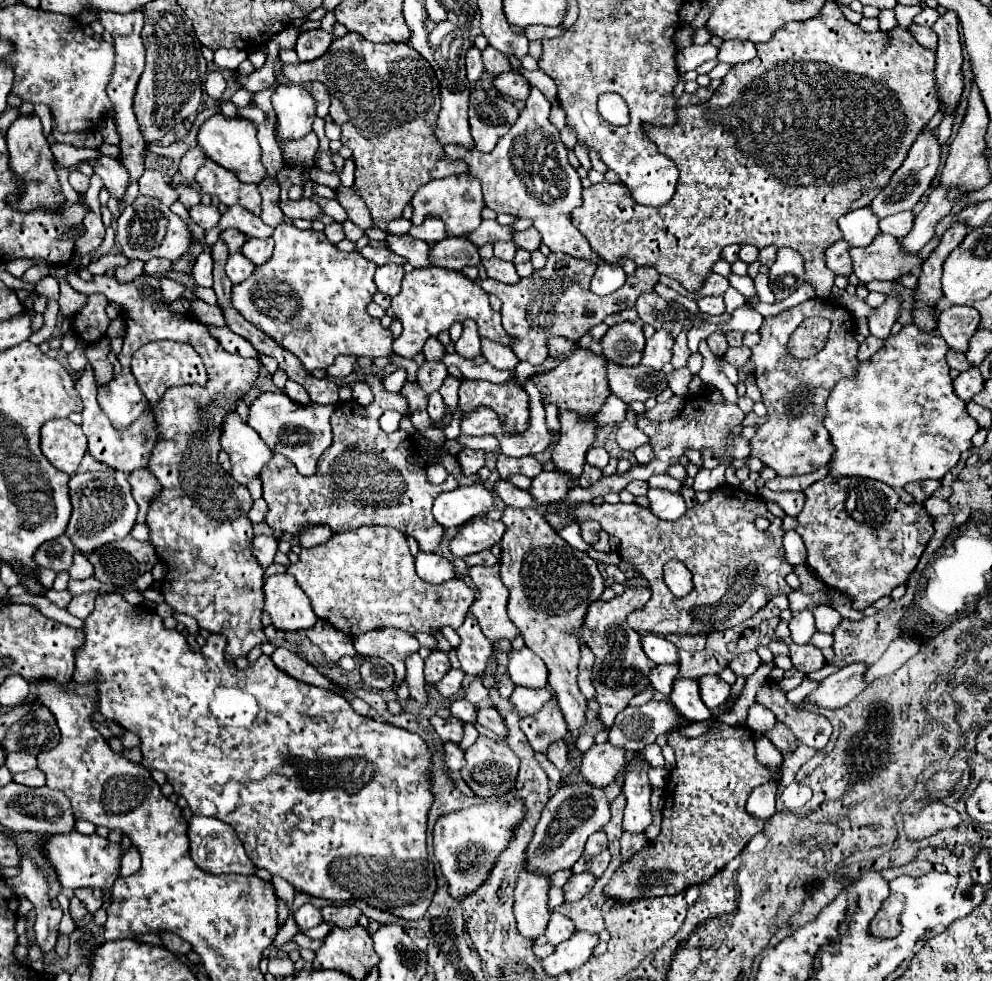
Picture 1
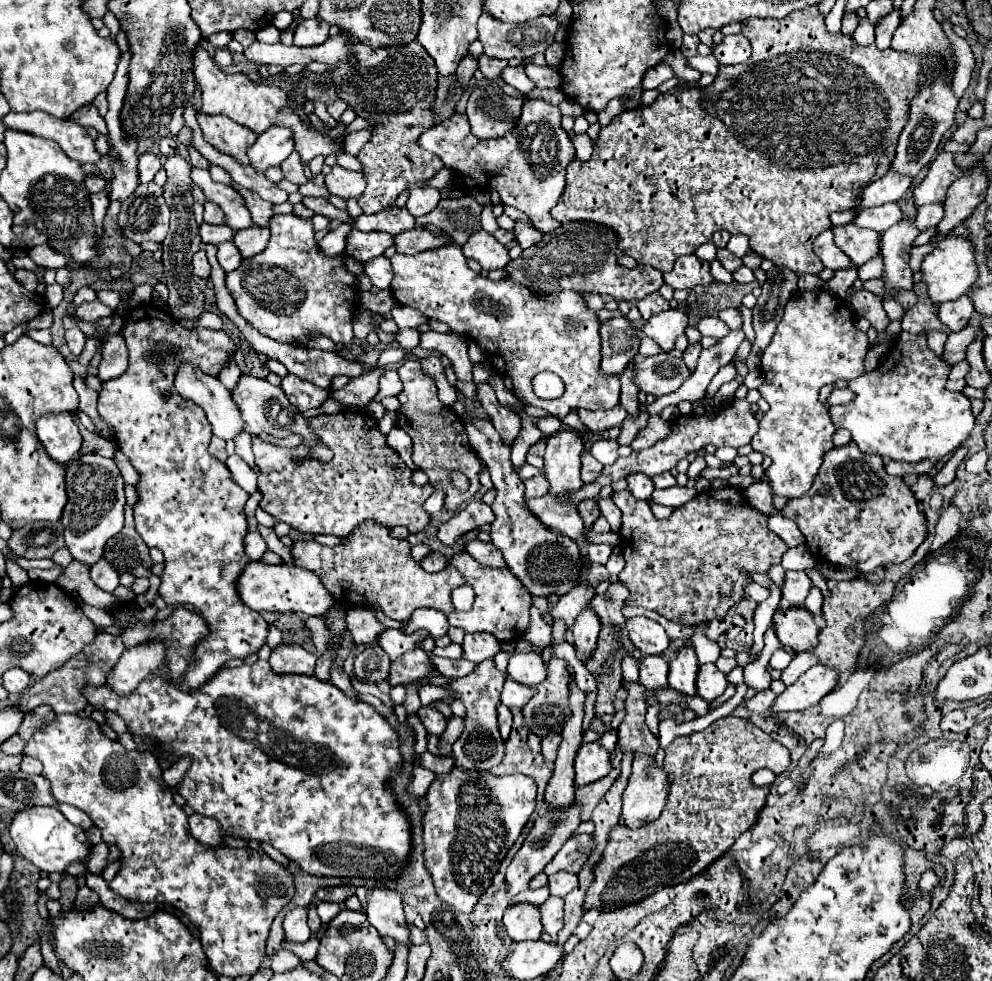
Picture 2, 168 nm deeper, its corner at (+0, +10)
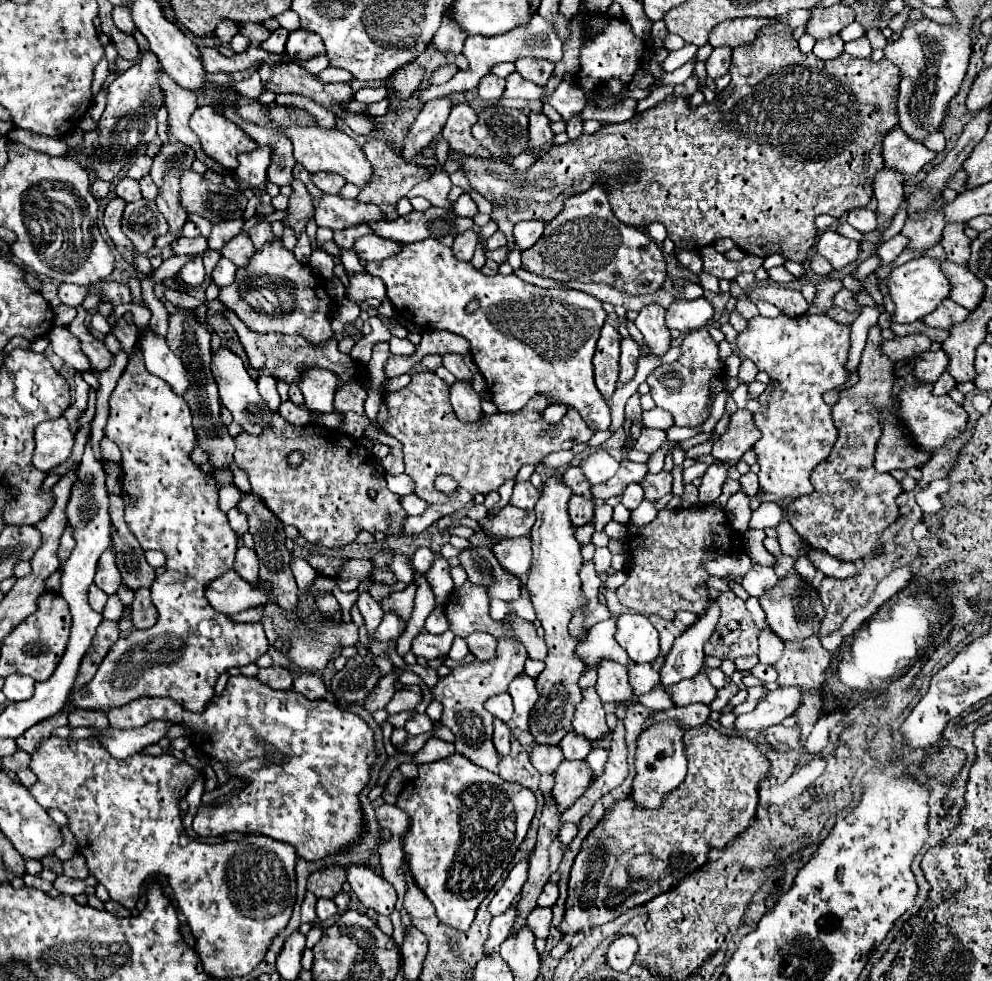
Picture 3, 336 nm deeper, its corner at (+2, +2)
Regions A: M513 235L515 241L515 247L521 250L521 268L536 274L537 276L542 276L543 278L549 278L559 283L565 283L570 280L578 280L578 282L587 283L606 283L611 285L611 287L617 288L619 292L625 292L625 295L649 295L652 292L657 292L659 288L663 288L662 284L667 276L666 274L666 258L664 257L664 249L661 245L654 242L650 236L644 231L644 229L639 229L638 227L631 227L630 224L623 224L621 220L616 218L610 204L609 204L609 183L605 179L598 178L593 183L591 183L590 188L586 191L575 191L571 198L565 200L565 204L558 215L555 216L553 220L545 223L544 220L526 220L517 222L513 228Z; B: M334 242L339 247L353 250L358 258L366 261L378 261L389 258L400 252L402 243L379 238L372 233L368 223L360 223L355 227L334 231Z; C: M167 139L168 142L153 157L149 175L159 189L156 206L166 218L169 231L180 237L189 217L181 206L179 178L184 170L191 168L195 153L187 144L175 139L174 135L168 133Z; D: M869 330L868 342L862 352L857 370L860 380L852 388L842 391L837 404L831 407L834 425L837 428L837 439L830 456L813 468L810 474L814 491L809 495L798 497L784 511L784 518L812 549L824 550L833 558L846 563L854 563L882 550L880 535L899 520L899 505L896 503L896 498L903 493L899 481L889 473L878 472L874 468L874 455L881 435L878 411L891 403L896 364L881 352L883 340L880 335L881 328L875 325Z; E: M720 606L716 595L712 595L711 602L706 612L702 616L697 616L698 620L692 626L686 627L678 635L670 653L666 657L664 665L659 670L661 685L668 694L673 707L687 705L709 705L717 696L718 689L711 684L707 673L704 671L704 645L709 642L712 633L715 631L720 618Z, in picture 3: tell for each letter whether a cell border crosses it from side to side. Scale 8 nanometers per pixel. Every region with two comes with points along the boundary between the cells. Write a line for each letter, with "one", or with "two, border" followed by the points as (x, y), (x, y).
A: two, border (546, 223), (543, 232), (537, 240), (521, 251)
B: two, border (371, 233), (364, 234), (352, 245), (352, 248)
C: one
D: one
E: two, border (703, 670), (691, 677), (681, 679), (670, 686), (664, 687)

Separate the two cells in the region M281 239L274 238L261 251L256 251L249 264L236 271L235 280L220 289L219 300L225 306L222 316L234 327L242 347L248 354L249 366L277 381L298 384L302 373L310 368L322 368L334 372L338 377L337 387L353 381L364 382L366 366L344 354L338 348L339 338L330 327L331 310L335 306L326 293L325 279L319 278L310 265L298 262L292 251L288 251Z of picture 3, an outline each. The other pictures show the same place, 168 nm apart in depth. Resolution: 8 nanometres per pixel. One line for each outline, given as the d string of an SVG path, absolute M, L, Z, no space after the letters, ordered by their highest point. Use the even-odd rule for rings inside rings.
M274 238L261 251L256 251L249 264L236 271L235 280L220 289L219 300L234 311L250 331L266 334L297 334L309 344L319 345L337 336L330 327L331 310L335 306L326 293L325 279L319 278L310 265L298 262L281 239Z
M225 307L223 309L222 316L234 327L242 347L248 354L249 366L255 368L255 370L259 370L261 373L267 374L267 376L272 376L277 381L284 381L286 384L292 384L293 382L298 384L302 373L310 368L322 368L334 372L334 375L338 377L338 388L353 381L364 382L366 366L362 365L362 362L354 360L351 354L340 352L338 336L323 341L319 345L312 345L297 334L283 335L274 332L259 334L250 331L250 328L246 327L246 324L243 324L242 320L230 308Z

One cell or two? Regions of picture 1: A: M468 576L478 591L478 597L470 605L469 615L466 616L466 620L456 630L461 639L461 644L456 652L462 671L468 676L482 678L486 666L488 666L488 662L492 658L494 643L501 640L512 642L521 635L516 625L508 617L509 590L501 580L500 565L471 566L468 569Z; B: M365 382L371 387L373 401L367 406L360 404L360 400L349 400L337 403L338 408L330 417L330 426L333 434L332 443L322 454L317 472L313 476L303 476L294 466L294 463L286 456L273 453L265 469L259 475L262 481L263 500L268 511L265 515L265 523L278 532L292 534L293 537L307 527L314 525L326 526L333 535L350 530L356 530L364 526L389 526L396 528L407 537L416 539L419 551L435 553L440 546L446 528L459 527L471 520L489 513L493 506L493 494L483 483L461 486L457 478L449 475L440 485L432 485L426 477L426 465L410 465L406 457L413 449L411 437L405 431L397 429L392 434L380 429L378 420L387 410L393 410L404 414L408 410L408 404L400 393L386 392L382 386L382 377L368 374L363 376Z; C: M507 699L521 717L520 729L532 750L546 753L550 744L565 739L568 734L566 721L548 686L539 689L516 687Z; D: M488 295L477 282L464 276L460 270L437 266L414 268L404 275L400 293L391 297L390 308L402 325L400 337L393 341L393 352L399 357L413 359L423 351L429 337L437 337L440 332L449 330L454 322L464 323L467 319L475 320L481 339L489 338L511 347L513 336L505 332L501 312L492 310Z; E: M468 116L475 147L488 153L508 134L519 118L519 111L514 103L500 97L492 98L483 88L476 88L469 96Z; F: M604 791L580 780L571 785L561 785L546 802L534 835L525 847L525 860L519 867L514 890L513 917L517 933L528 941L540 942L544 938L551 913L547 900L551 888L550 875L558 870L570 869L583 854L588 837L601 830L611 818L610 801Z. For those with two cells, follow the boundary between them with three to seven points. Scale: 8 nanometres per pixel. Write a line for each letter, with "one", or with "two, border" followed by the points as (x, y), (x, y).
A: two, border (469, 615), (474, 618), (481, 632), (493, 643)
B: two, border (459, 485), (454, 489), (443, 491), (432, 502), (430, 511), (432, 516), (445, 528)
C: two, border (553, 697), (539, 710), (521, 717)
D: one
E: one
F: two, border (520, 865), (533, 875), (548, 877)

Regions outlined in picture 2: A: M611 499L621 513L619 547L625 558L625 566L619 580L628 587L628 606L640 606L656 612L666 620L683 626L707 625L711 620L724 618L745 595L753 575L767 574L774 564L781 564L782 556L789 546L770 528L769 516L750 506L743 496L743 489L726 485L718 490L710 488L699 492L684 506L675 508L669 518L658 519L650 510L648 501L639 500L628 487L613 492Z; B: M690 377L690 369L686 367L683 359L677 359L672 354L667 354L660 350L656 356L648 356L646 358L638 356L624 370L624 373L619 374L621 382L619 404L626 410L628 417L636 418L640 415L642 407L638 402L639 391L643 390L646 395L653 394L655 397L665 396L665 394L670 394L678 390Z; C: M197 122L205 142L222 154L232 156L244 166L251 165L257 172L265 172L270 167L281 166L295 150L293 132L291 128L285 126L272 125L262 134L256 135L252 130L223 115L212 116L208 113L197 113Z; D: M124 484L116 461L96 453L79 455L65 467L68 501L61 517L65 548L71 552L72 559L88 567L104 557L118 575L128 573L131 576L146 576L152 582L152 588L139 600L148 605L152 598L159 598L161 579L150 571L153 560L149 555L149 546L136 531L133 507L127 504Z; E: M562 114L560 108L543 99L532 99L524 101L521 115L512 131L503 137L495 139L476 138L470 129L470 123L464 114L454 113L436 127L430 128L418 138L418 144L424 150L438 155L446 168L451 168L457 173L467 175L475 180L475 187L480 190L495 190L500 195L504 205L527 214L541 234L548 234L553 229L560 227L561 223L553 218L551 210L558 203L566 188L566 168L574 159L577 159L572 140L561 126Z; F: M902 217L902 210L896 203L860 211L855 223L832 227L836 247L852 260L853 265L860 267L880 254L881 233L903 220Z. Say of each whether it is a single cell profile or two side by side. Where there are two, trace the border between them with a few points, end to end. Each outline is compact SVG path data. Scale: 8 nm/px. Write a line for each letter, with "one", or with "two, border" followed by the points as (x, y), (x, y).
A: one
B: two, border (635, 361), (632, 380), (639, 390)
C: two, border (257, 135), (246, 150), (251, 164)
D: two, border (126, 502), (123, 526), (104, 545), (103, 556)
E: one
F: two, border (854, 223), (860, 227), (867, 227), (881, 232)

